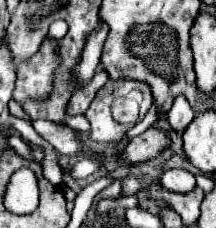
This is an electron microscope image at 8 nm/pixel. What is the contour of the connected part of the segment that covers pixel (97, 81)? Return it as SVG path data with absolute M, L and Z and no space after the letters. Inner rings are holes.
M101 68L96 70L93 78L73 94L67 106L67 113L71 115L84 114L97 92L108 79L109 77L105 70Z

